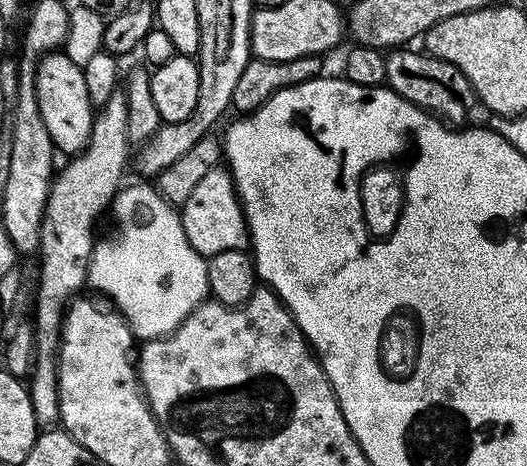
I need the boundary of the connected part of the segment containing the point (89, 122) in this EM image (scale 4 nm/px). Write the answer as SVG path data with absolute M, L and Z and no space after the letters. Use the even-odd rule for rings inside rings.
M52 51L40 59L35 82L37 107L41 107L41 119L45 119L49 139L53 139L56 150L60 154L80 153L89 143L89 135L96 115L96 110L89 99L89 90L85 88L83 66L73 63L63 51Z

